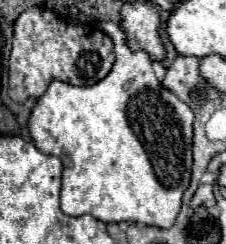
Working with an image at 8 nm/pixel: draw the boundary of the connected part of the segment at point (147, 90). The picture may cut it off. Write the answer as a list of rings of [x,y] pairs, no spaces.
[[[101,22],[99,28],[113,40],[117,60],[111,72],[97,84],[73,86],[53,80],[43,96],[37,98],[29,114],[29,136],[37,150],[53,154],[63,162],[61,210],[67,216],[91,214],[101,222],[141,222],[159,228],[171,228],[179,208],[181,196],[191,180],[191,138],[193,112],[187,104],[177,100],[173,92],[157,80],[151,58],[145,50],[133,52],[127,46],[127,34],[119,24]]]

